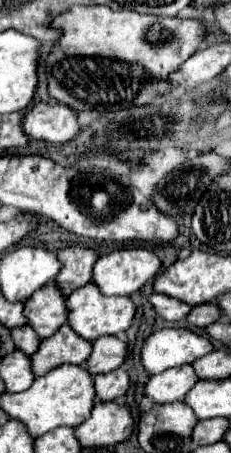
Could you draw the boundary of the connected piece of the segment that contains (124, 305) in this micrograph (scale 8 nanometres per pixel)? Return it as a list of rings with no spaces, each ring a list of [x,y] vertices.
[[[94,282],[74,290],[66,298],[66,304],[70,308],[68,324],[76,330],[76,334],[80,334],[82,338],[92,338],[92,342],[106,334],[124,334],[132,326],[136,314],[136,304],[130,296],[104,296]]]

